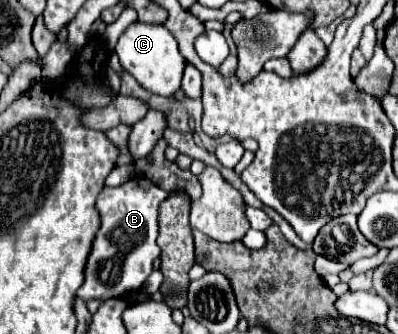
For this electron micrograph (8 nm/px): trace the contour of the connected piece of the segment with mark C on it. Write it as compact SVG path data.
M140 20L132 22L118 38L116 54L120 58L122 68L130 72L140 82L142 88L160 96L172 96L180 88L186 60L178 52L178 44L174 36L162 24L142 24Z

